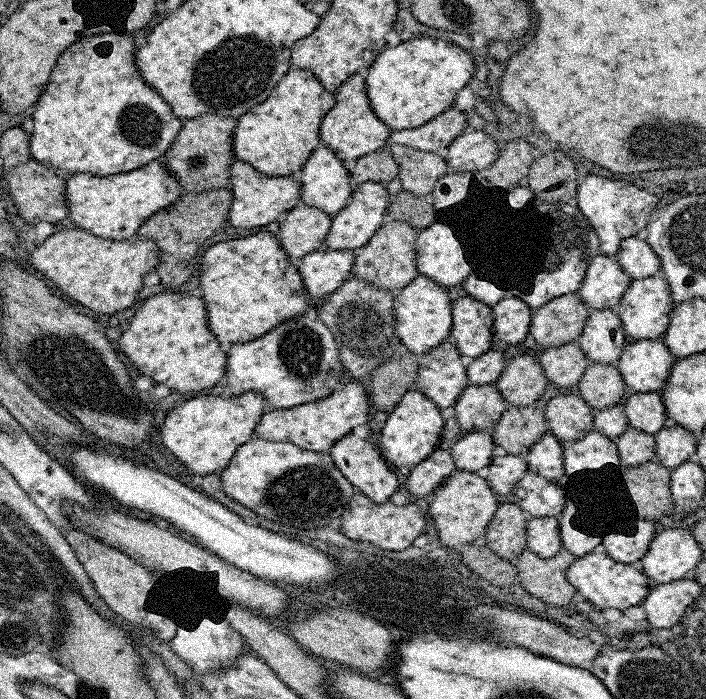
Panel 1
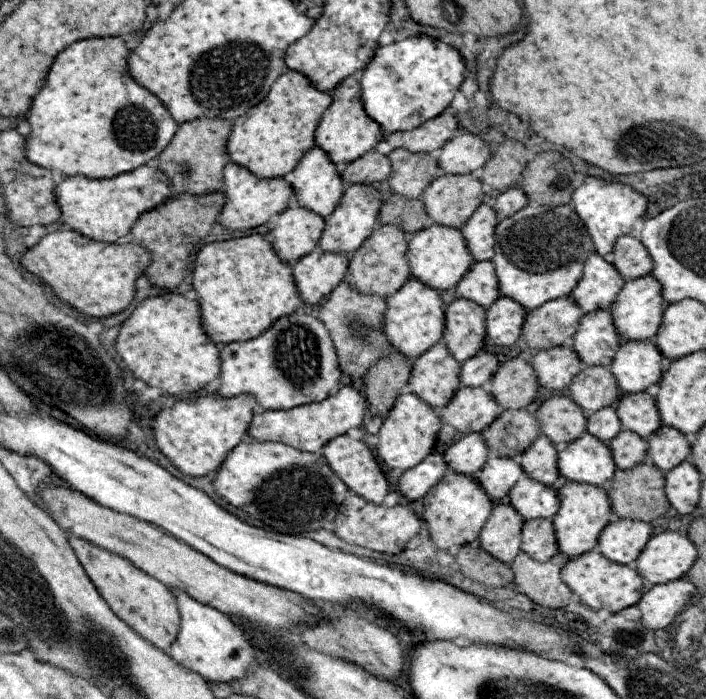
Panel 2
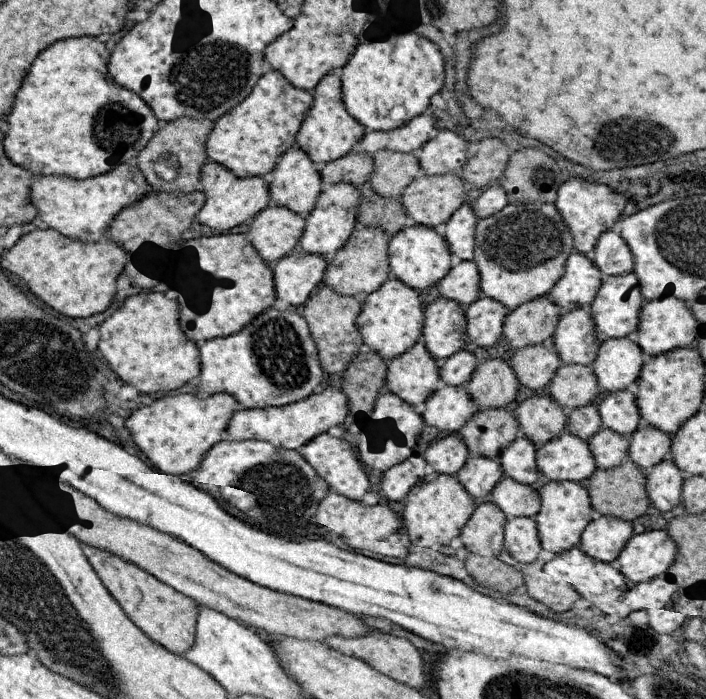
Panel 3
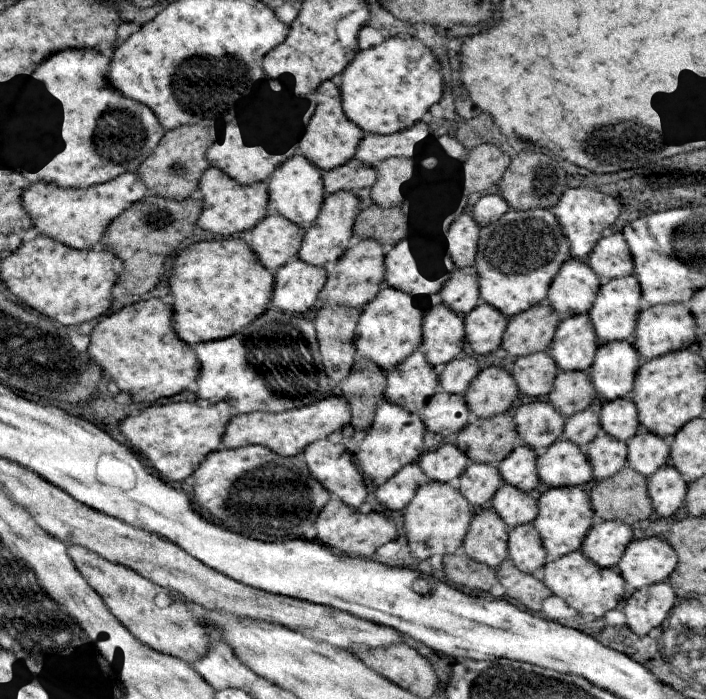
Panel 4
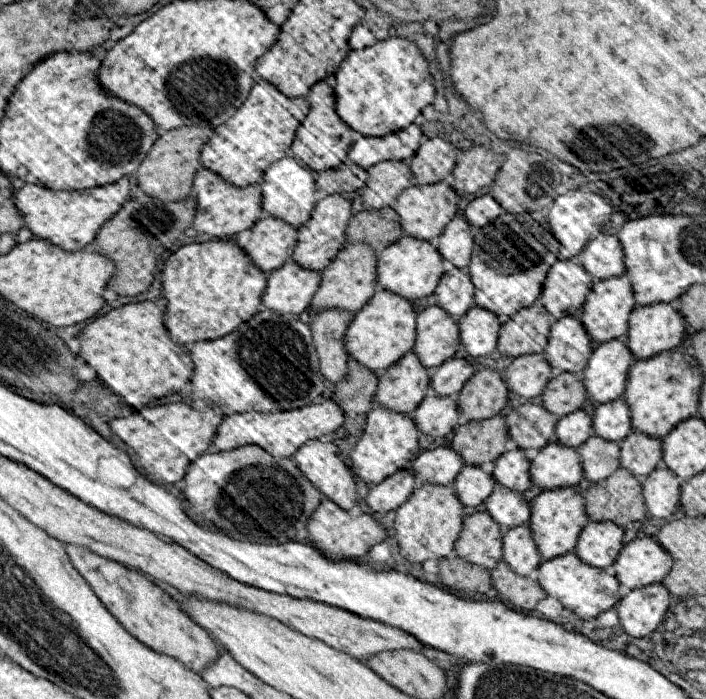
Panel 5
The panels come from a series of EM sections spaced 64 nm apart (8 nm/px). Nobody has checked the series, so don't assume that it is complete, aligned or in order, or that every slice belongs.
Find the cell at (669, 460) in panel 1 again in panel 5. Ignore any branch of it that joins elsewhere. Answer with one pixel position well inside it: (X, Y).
(640, 455)

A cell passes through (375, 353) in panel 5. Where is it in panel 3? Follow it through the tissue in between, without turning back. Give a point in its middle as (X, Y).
(391, 323)

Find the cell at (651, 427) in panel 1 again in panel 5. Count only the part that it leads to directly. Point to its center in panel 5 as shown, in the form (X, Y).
(611, 421)

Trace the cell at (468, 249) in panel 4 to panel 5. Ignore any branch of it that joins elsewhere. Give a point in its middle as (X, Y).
(455, 242)

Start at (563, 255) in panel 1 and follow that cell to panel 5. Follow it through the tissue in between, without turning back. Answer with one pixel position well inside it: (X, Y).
(510, 257)

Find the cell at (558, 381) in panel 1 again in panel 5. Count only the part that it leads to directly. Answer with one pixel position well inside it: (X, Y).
(527, 376)

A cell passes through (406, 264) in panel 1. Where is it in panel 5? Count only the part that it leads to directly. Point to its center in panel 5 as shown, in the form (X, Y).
(349, 281)

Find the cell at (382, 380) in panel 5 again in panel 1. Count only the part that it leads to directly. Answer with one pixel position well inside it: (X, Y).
(441, 375)

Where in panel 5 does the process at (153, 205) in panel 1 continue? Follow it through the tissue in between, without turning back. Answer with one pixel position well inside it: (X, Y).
(69, 219)

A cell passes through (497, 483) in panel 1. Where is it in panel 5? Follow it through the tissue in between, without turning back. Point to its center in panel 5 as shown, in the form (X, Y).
(472, 486)

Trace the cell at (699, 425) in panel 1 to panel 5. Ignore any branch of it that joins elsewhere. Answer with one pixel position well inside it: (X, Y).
(662, 391)

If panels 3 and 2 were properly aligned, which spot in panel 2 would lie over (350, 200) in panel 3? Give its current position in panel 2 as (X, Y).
(363, 203)

